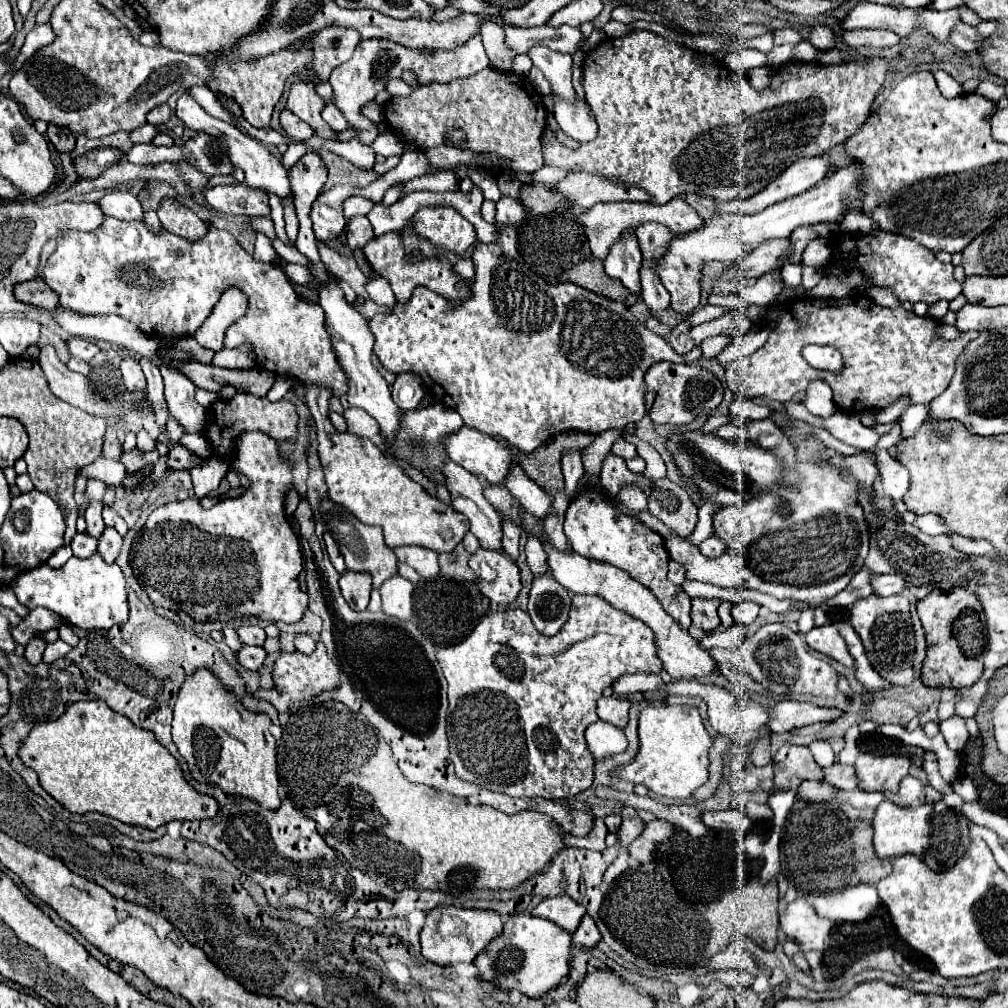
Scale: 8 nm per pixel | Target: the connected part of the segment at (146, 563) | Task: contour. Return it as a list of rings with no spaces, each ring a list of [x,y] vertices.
[[[246,432],[236,440],[236,454],[230,460],[230,467],[250,478],[250,488],[242,496],[222,500],[210,510],[202,508],[194,496],[156,508],[134,538],[134,574],[156,606],[184,612],[196,622],[230,622],[258,616],[270,622],[294,624],[304,616],[308,596],[298,586],[298,574],[304,568],[300,544],[284,514],[284,500],[292,488],[290,464],[280,460],[278,444],[272,438],[260,432]]]

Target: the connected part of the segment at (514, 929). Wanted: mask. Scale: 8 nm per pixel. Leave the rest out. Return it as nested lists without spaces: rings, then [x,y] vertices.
[[[520,912],[504,922],[502,932],[474,958],[478,976],[496,988],[510,992],[518,990],[524,996],[540,998],[550,988],[556,988],[570,972],[572,936],[564,934],[556,924]]]

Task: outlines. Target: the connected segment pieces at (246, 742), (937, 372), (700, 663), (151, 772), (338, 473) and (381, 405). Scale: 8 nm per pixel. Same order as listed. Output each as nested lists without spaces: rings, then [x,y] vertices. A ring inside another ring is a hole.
[[[198,670],[180,688],[174,706],[172,740],[180,756],[188,762],[192,778],[222,788],[228,796],[242,796],[258,802],[266,810],[280,808],[276,742],[270,734],[266,714],[248,712],[208,670]]]
[[[866,294],[858,296],[846,296],[846,298],[804,298],[796,296],[792,300],[786,300],[782,304],[770,304],[766,310],[764,320],[772,324],[772,332],[762,348],[758,348],[754,354],[748,356],[748,360],[742,366],[742,372],[734,372],[734,382],[728,384],[728,388],[734,394],[746,394],[746,396],[766,396],[778,402],[786,402],[794,398],[796,394],[806,392],[808,382],[812,380],[824,380],[832,392],[834,402],[844,414],[860,414],[866,410],[882,410],[890,404],[894,404],[898,398],[908,396],[910,404],[928,404],[932,398],[936,398],[940,392],[944,392],[954,376],[954,362],[962,354],[964,346],[979,336],[979,332],[971,330],[969,334],[962,332],[958,340],[944,340],[936,334],[936,328],[940,326],[938,320],[926,316],[920,318],[912,310],[904,308],[884,308],[872,302]],[[806,344],[832,344],[844,354],[844,370],[840,376],[828,374],[822,370],[816,370],[806,364],[802,358],[802,348]]]
[[[544,542],[544,550],[548,554],[550,570],[554,570],[554,578],[562,586],[566,586],[570,592],[600,596],[610,606],[614,606],[616,610],[626,612],[632,618],[638,618],[646,626],[650,626],[650,630],[654,632],[656,650],[660,654],[664,670],[672,678],[676,678],[676,680],[680,680],[680,678],[702,678],[702,676],[710,676],[710,674],[718,672],[718,664],[710,656],[710,652],[704,650],[700,646],[700,642],[696,638],[692,638],[690,632],[684,630],[670,614],[666,614],[664,608],[660,606],[660,602],[656,600],[656,596],[648,588],[640,586],[640,582],[622,574],[622,570],[616,570],[614,566],[604,566],[604,562],[592,562],[588,558],[580,558],[580,554],[574,554],[574,552],[572,554],[556,554],[556,550],[552,550],[552,546],[548,546],[548,542]]]
[[[102,700],[72,704],[58,720],[36,726],[20,744],[18,756],[24,766],[38,774],[40,786],[72,814],[100,812],[130,826],[156,830],[172,820],[212,818],[218,810],[218,802],[214,798],[194,792],[194,788],[184,780],[178,760],[160,746],[152,734],[136,728],[128,718],[114,712]]]
[[[306,384],[304,388],[306,388],[306,404],[316,420],[316,432],[318,432],[318,442],[320,442],[318,454],[320,454],[320,462],[322,462],[322,470],[324,470],[324,478],[328,486],[328,498],[334,504],[340,504],[342,508],[346,508],[362,524],[380,526],[384,530],[384,542],[390,548],[414,544],[414,546],[430,548],[434,552],[452,552],[456,544],[462,542],[464,534],[470,528],[468,518],[464,518],[464,514],[456,512],[444,502],[432,498],[420,484],[416,484],[408,474],[404,474],[402,468],[398,468],[394,462],[388,462],[388,458],[384,458],[384,452],[372,440],[360,438],[350,432],[338,432],[328,420],[328,404],[332,398],[332,390],[316,386],[316,384]]]
[[[328,272],[329,276],[324,286],[324,296],[320,293],[320,305],[326,312],[326,332],[332,338],[332,348],[336,350],[336,360],[340,368],[344,370],[348,382],[348,392],[342,394],[340,402],[344,408],[358,406],[366,410],[372,418],[378,420],[380,428],[384,430],[386,438],[392,438],[396,434],[394,426],[400,426],[400,408],[394,404],[390,396],[390,388],[386,380],[380,376],[380,372],[372,366],[372,346],[374,346],[374,334],[368,330],[368,320],[354,310],[344,298],[344,292],[338,284],[338,278]]]

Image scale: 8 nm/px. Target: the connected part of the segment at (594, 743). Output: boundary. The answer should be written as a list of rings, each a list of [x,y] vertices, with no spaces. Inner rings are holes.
[[[598,720],[586,728],[586,742],[588,742],[588,748],[592,750],[596,762],[602,760],[604,756],[624,752],[628,746],[624,732],[602,720]]]

